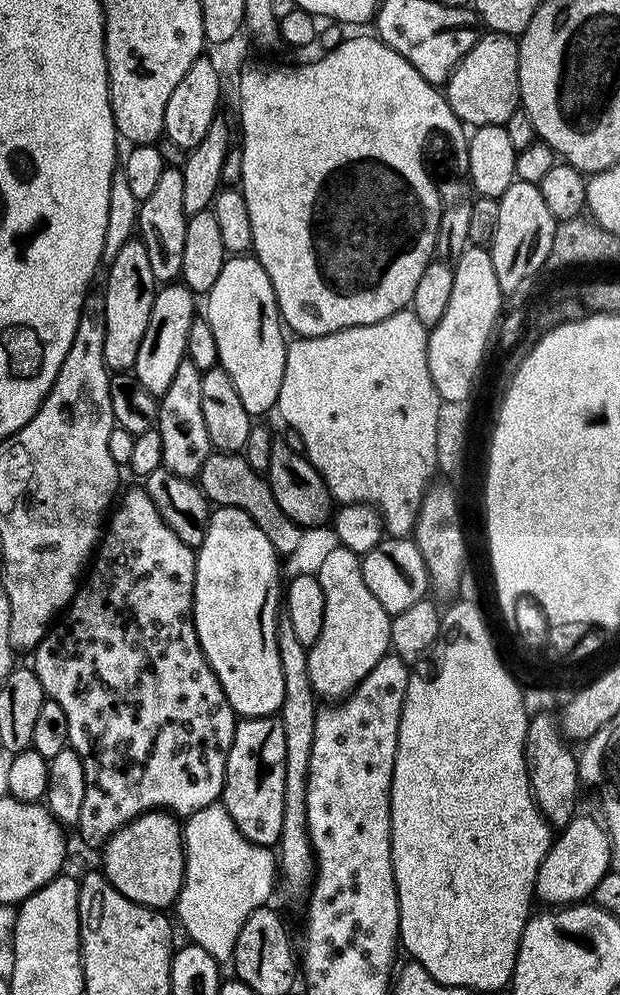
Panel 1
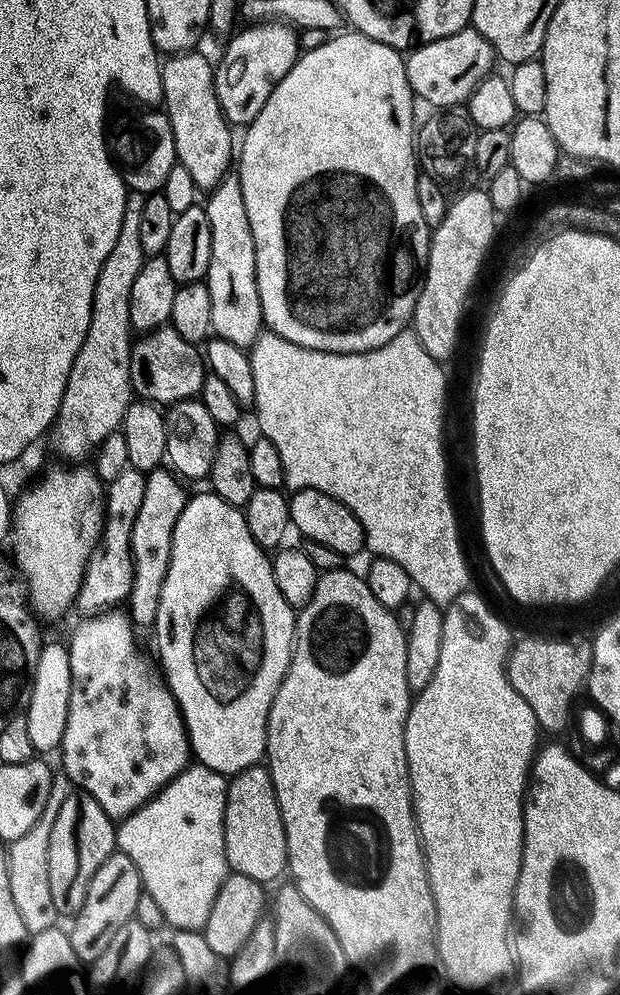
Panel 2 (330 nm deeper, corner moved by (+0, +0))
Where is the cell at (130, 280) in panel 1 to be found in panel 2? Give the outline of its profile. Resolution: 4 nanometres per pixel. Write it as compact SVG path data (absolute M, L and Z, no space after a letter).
M171 326L153 328L133 343L130 354L132 391L141 401L157 406L171 406L199 397L206 375L206 360L201 349L186 342Z

